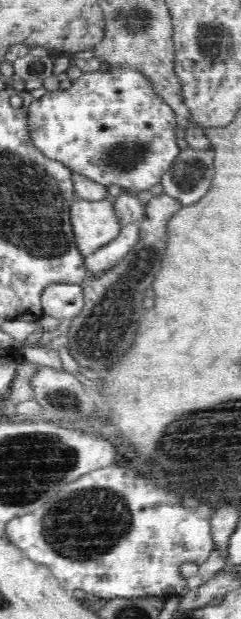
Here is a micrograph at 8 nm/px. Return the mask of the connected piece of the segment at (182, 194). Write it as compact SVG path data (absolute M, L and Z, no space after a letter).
M188 148L179 152L160 183L164 194L177 199L182 206L191 206L210 191L214 176L213 153Z

